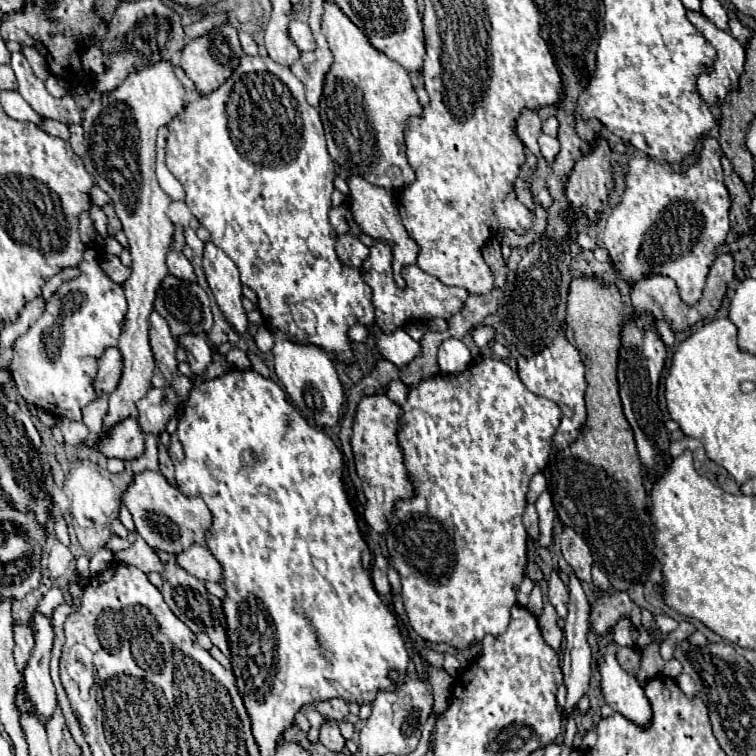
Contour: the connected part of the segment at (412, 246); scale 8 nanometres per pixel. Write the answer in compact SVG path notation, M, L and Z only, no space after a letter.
M350 176L348 178L348 186L350 186L350 200L352 200L352 214L356 218L356 222L362 226L364 234L382 240L382 242L390 242L392 244L392 268L394 268L394 280L398 288L404 288L406 282L402 278L402 268L410 266L416 262L420 248L416 246L416 242L408 236L400 214L398 214L398 198L388 192L386 188L378 188L370 182L366 182L360 176Z

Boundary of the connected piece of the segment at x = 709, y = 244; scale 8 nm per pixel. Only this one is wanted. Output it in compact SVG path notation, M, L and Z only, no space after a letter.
M706 138L698 162L692 164L692 168L684 174L674 172L654 162L648 156L632 156L628 160L628 170L624 174L624 192L620 194L618 204L612 208L608 216L602 236L604 248L610 254L612 268L620 280L624 280L628 286L634 286L646 276L662 274L676 282L678 294L684 300L684 304L694 306L702 298L708 270L716 260L716 248L726 242L726 234L730 230L728 214L732 202L724 186L720 158L722 158L722 148L718 140Z

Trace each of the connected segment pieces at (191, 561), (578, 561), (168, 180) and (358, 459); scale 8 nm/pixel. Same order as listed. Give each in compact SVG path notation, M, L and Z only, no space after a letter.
M194 544L188 550L184 550L182 554L178 554L176 560L188 574L196 576L198 580L220 582L220 578L222 578L220 562L216 562L216 558L212 556L212 552L206 546Z
M564 528L562 538L560 538L560 546L562 546L562 554L564 554L566 562L572 566L576 576L582 582L590 582L592 554L590 554L588 544L572 528Z
M162 126L158 130L158 146L156 146L156 152L158 152L158 160L156 160L156 176L158 176L158 182L162 186L162 190L172 198L172 200L184 200L184 190L180 186L180 182L172 176L172 172L166 168L166 154L164 154L164 144L166 144L166 136L168 136L168 128Z
M376 392L360 400L354 426L352 426L354 432L352 432L350 444L354 452L356 474L362 480L362 488L366 496L364 518L378 534L386 534L396 502L414 498L414 486L404 466L404 454L396 438L400 428L400 422L398 422L400 414L402 414L402 408L396 402L392 402L384 392Z

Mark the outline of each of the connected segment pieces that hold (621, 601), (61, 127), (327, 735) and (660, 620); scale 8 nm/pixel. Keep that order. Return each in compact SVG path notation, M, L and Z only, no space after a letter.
M606 592L590 610L590 628L598 634L606 634L622 616L630 616L630 610L632 600L626 592Z
M44 118L40 122L40 128L50 134L50 136L56 136L56 138L62 138L62 140L68 140L70 138L70 132L68 132L68 126L64 122L58 122L58 120L50 120L50 118Z
M330 718L324 720L324 724L320 726L320 742L332 752L340 752L344 748L346 740L342 738L342 734L338 730L338 722L336 720L330 720Z
M658 614L656 616L656 626L658 626L658 630L662 634L668 634L668 632L672 632L672 630L678 628L678 622L674 618L670 618L668 614Z

